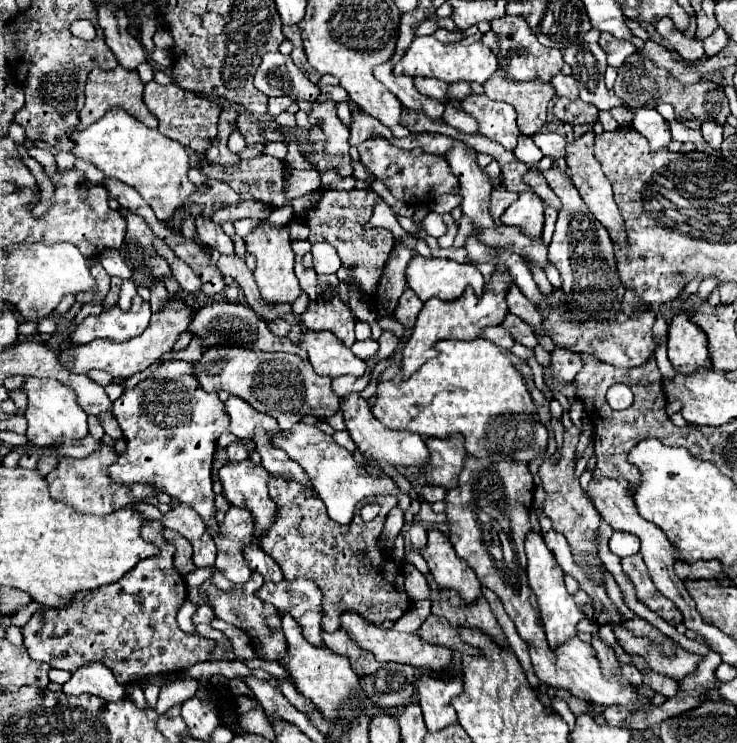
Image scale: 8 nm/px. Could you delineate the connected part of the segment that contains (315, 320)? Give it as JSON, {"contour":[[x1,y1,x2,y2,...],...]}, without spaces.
{"contour":[[336,274,318,278,318,300,308,304,308,310,302,314,302,322,308,330,332,332,346,348,352,348,356,342,354,318,338,298]]}

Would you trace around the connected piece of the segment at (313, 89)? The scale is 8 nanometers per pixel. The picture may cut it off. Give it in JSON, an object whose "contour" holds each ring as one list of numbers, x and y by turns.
{"contour":[[280,52,266,54,254,76,254,86,266,96,290,96,292,100,316,102,320,88,308,80,306,74,298,70,290,56]]}

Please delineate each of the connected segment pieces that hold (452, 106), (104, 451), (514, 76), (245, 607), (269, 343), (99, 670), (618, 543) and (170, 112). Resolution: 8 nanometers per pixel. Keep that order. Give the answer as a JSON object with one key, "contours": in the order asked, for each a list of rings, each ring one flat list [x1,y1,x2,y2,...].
{"contours":[[[450,100,446,104,446,112,444,112,444,120,446,124,454,126,456,130,460,132,466,132,466,134,480,134,478,130,478,122,474,118,470,118,470,114,460,106,460,102,456,100]],[[102,446,98,452,90,454,84,460,76,460,76,458,60,458,60,464,56,470,52,470,46,480,50,484,50,496,54,500,60,500,68,506,72,506,74,510,82,512,82,514,94,514,94,516,102,516,102,514,110,514,114,510,120,510,132,502,138,502,142,498,152,498,156,496,156,490,152,486,142,486,142,484,134,484,134,486,114,486,114,482,110,482,108,478,108,466,112,462,116,462,118,454,108,448]],[[504,16,498,18,498,22,492,22,492,30,498,38,498,60,506,64,506,76,512,82,520,82,520,80,540,80,540,82,552,82,552,78,562,70,564,60,560,50,556,48,546,48,538,42,538,38,534,38,532,30,526,26,524,18,516,18,516,16]],[[252,574,252,578,246,584,236,584,234,590,230,590,230,592,218,590,212,582,204,582,204,584,194,586,194,588,188,590,188,600,194,602,196,606,210,604,218,618,242,628,250,636,250,640,254,644,254,650,256,650,256,656,260,656,264,660,270,660,270,662,274,662,274,660,282,662,288,656,288,644,286,644,284,632,282,632,282,620,280,620,278,612,274,610,274,606,264,604,256,596,256,592,260,590,262,584,264,584,264,580,262,580,260,574]],[[232,302,208,304,198,310,198,314,190,322,188,330,194,332,196,336,204,336,204,346,236,344,236,346,248,346,250,350,252,348,256,350,256,346,258,346,258,350,264,350,264,352,292,352,292,354,298,354,302,360,306,360,306,352,300,346,296,346,288,338,274,336,268,330,268,324,262,322,262,318,258,318,258,314,254,314,254,310,250,310,244,304,232,304]],[[92,662,92,664,86,664,82,668,78,668,72,678,64,684,64,692,66,694,94,694,94,696,100,696,104,700,110,700,110,702,116,702,120,698,124,698,126,694,126,686,120,684,112,672,98,664,98,662]],[[614,530,614,534,612,534,612,538,610,538,610,550,614,552,614,554,618,554,618,556,632,556,636,554,638,550,640,550,640,540,636,538,634,534,630,534,630,532,618,532,618,530]],[[152,80,144,86,144,104,158,118,160,122,158,132,162,132,164,136,178,140,180,144,192,148,198,154,204,154,212,146,218,134,218,120,220,120,222,106,214,98,208,98,208,94,184,90,176,82,158,84]]]}

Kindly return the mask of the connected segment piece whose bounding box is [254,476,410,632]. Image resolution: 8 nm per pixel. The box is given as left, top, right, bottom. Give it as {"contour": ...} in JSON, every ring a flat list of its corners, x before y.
{"contour":[[270,476,270,498,280,510,274,526,262,534,262,538,254,532,258,546,278,562,286,580,292,582,302,576,322,590,326,598,322,620,324,632,340,630,340,616,344,612,356,612,372,624,402,618,410,606,410,598,404,590,404,574,402,568,394,564,392,554,382,552,378,546,384,520,398,502,394,496,374,496,376,504,380,504,380,514,374,520,364,522,360,512,356,512,350,526,338,526,332,522,320,498,306,494,300,484,286,478]]}

